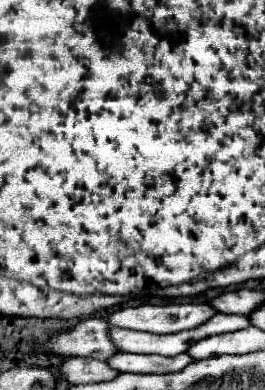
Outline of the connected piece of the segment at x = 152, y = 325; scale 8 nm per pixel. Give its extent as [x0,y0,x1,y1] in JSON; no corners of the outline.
[106,303,218,333]

